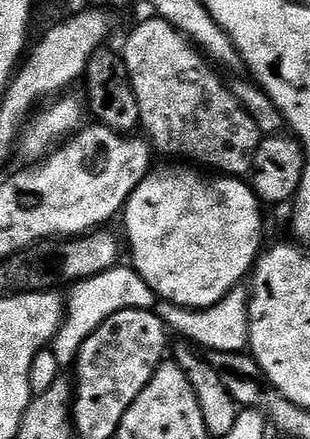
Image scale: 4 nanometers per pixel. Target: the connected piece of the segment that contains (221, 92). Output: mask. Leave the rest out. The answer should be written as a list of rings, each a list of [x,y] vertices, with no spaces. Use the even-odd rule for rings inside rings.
[[[152,18],[137,24],[125,40],[123,59],[130,84],[139,102],[139,114],[144,135],[158,153],[165,156],[182,156],[182,161],[204,166],[217,174],[245,178],[253,171],[253,159],[263,139],[251,115],[232,94],[228,83],[220,80],[218,69],[175,26],[166,20]]]

